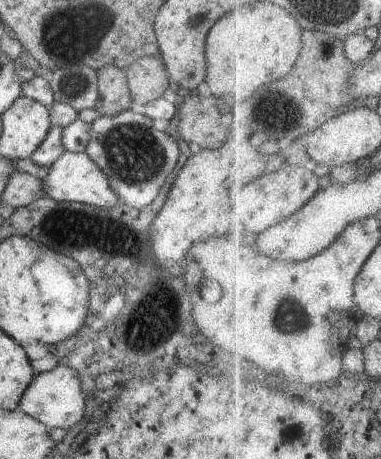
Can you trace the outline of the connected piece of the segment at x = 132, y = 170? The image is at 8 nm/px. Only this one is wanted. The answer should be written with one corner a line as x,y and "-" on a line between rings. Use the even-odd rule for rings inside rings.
130,108
117,115
102,116
91,123
91,141
85,153
103,170
120,202
139,209
158,194
180,158
177,140
155,129
152,119

